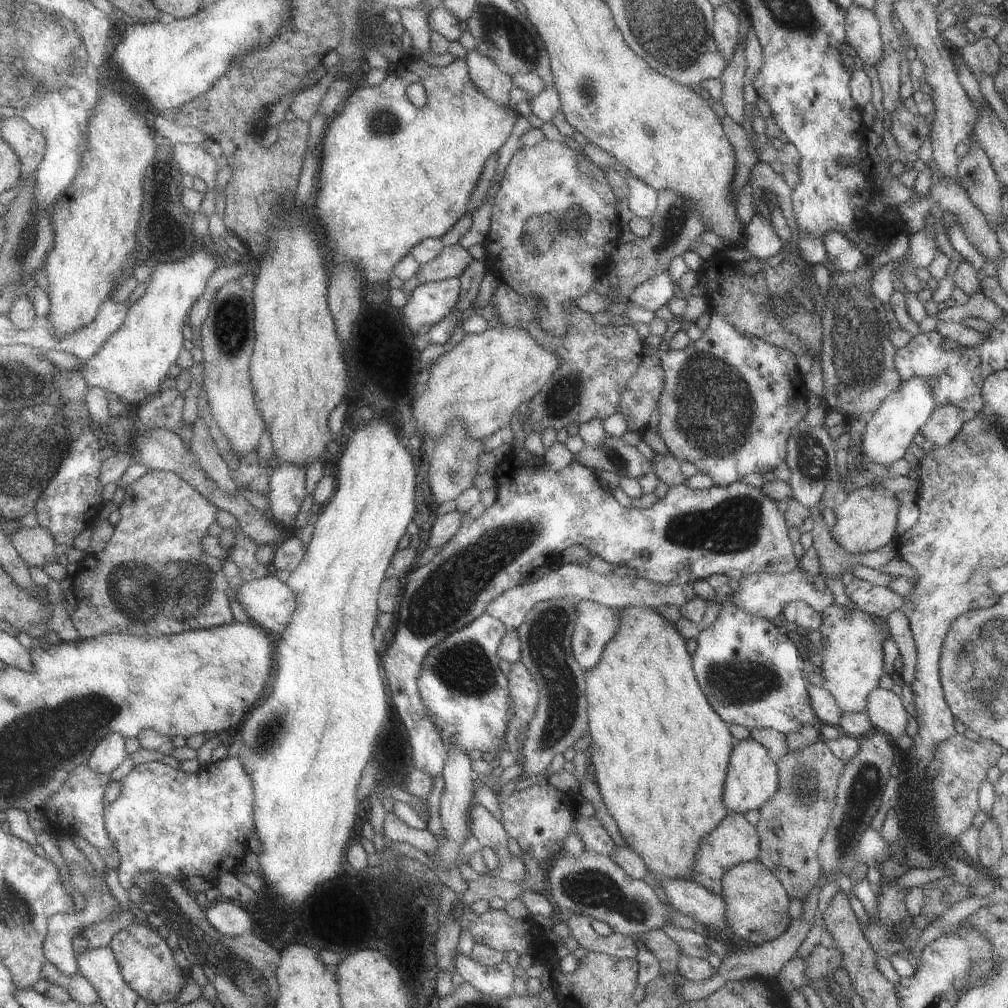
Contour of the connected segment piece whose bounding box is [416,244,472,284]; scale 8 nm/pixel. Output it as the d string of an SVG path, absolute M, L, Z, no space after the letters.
M458 244L444 246L437 258L419 265L416 279L423 284L458 277L471 259L467 249Z

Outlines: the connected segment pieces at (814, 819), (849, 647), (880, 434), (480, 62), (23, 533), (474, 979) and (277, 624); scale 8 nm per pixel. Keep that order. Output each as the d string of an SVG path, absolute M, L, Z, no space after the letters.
M819 737L803 748L775 757L777 790L758 809L756 828L760 840L759 861L777 877L790 898L802 899L819 880L816 848L827 826L844 761L839 760Z
M831 604L820 612L820 634L823 648L819 652L822 656L822 665L817 669L823 678L823 687L833 698L835 704L843 713L863 713L866 710L866 696L877 687L879 677L884 674L882 661L882 640L889 635L885 618L868 616L863 611L848 611L841 606Z
M919 377L900 382L896 391L891 391L877 410L874 410L865 419L865 427L860 434L861 455L865 460L878 465L888 465L903 458L906 448L919 427L925 424L931 411L936 407L936 402L931 396L928 381Z
M475 49L466 53L464 61L471 84L491 102L507 107L512 87L511 77L501 73L491 60Z
M37 525L23 527L9 537L12 547L28 567L42 569L46 564L57 561L56 544L47 529Z
M457 949L452 958L452 965L465 982L483 994L495 998L513 994L512 967L505 960L502 960L497 966L482 967Z
M271 572L260 579L242 581L235 601L241 605L249 621L271 635L286 630L296 603L294 592Z

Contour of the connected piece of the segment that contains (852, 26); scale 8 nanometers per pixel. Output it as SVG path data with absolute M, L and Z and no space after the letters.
M851 3L844 14L844 36L843 39L856 50L863 66L876 68L876 62L882 55L882 44L879 36L880 22L877 20L872 9L866 9L857 3Z

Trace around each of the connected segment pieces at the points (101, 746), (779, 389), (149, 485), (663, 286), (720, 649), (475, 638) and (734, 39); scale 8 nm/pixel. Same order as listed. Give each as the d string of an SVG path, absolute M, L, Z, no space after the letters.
M117 733L106 734L91 750L85 764L96 773L107 775L129 756L123 749L124 738Z
M711 311L709 324L701 337L690 341L683 349L661 351L649 344L641 346L644 356L653 355L659 359L664 372L664 387L656 406L656 432L669 454L679 461L693 463L699 473L709 475L713 485L718 487L741 482L747 473L757 472L761 475L773 471L786 460L786 444L791 427L803 419L808 410L808 390L792 352L763 342L760 338L741 335L714 311Z
M155 469L125 486L118 510L120 520L105 548L95 554L88 553L86 561L68 576L75 603L75 608L69 608L70 619L79 639L111 633L144 639L208 629L234 621L229 611L229 580L223 577L220 569L223 560L207 555L200 545L207 526L215 520L217 508L213 504L175 473Z
M667 271L660 272L637 285L628 294L628 302L645 311L655 312L673 296L673 286Z
M723 602L715 620L698 632L690 665L709 706L726 725L739 724L747 730L769 727L784 735L795 732L801 724L811 725L818 730L821 722L814 715L801 679L802 646L789 640L784 632L769 620L750 615L729 602Z
M483 613L467 626L449 633L435 646L427 649L423 657L416 680L418 695L446 750L451 746L464 753L469 750L493 752L496 757L503 751L503 736L508 722L508 682L498 665L497 647L506 629L500 620Z
M720 5L714 8L712 37L716 47L720 50L720 55L723 55L725 62L731 58L735 45L739 43L739 24L737 17L729 10L729 7Z

